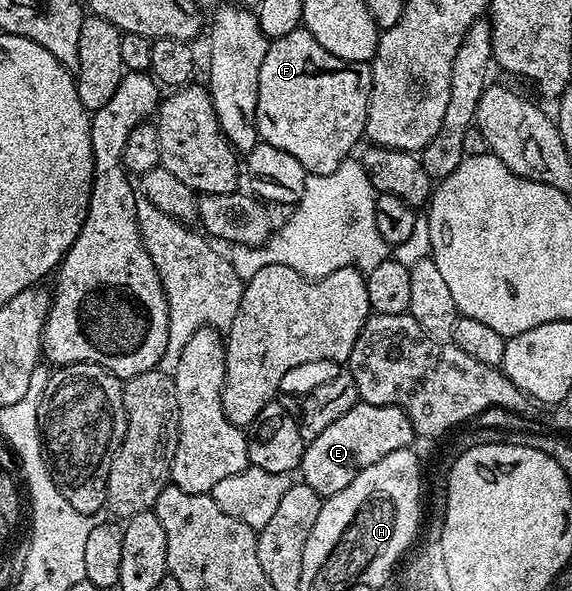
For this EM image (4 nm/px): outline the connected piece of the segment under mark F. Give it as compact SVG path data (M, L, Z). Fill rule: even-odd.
M299 26L292 34L284 34L284 38L270 41L268 54L264 54L264 66L260 66L260 86L256 98L256 126L259 137L265 143L276 146L276 150L284 150L284 154L292 154L300 166L311 176L327 176L332 174L345 160L351 159L358 139L363 139L366 131L366 115L372 90L372 74L369 63L348 62L344 58L336 58L336 54L328 54L316 38Z

